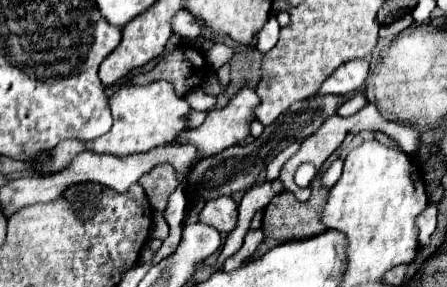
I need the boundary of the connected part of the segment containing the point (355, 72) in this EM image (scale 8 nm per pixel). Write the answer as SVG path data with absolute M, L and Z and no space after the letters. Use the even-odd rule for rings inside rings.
M354 59L340 65L320 87L320 95L352 95L368 77L370 59Z

